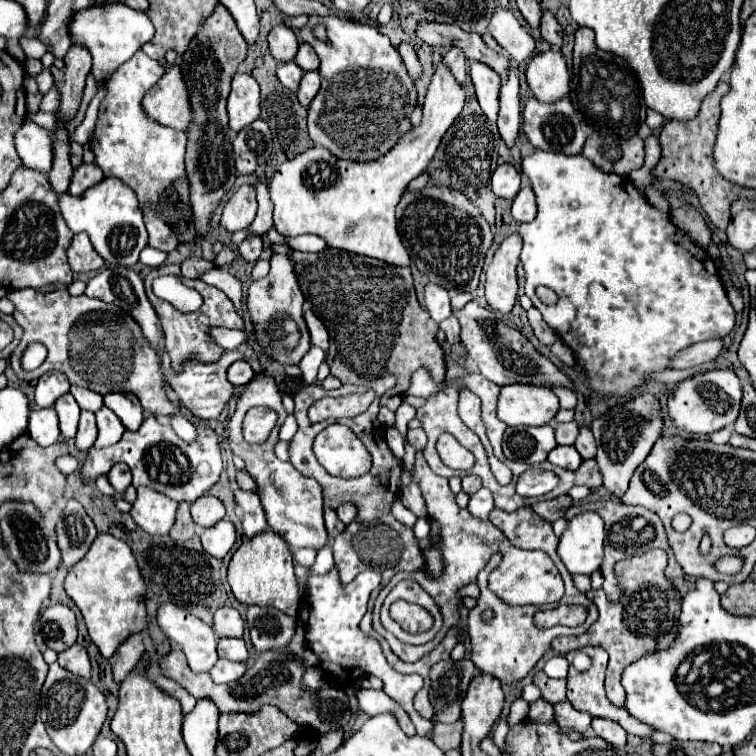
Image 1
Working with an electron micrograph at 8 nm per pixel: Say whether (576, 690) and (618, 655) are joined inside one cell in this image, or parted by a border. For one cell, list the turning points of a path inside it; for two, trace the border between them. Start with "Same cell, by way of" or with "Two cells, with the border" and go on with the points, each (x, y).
Two cells, with the border (579, 650), (586, 646), (599, 646), (607, 651), (608, 667), (604, 682), (606, 696), (613, 705), (622, 707)

